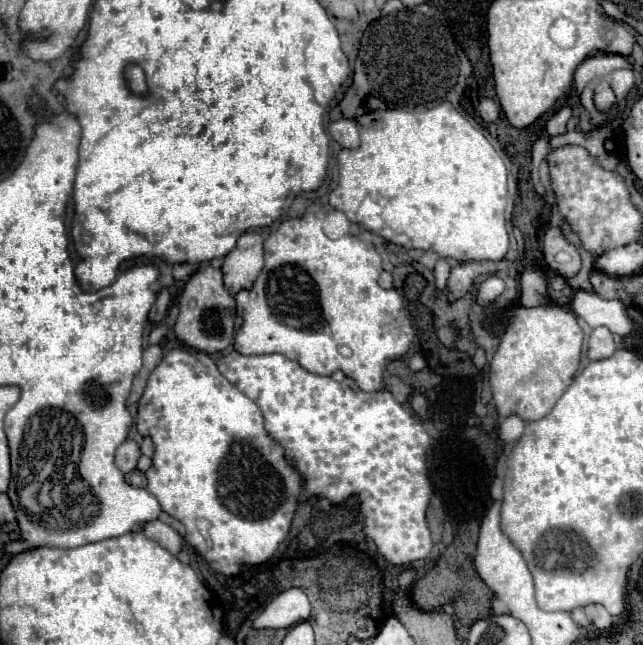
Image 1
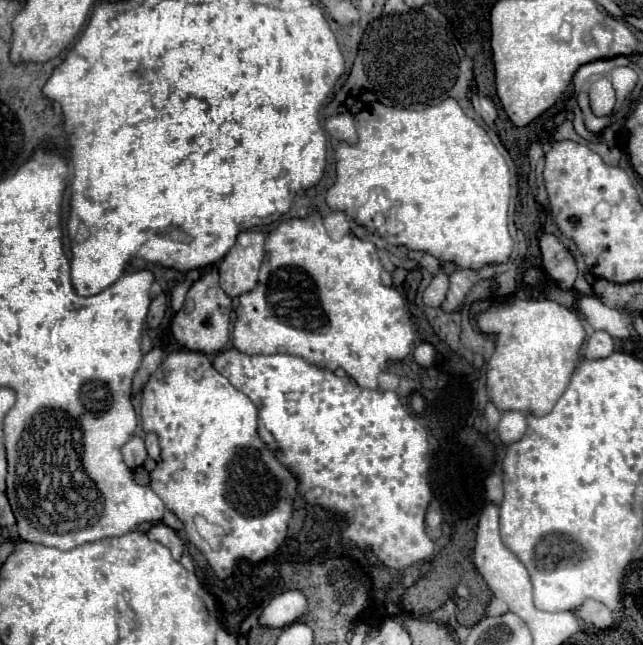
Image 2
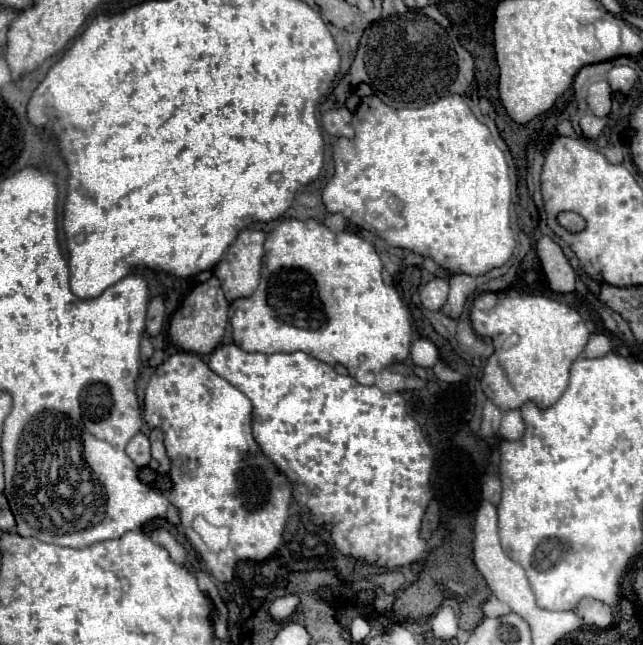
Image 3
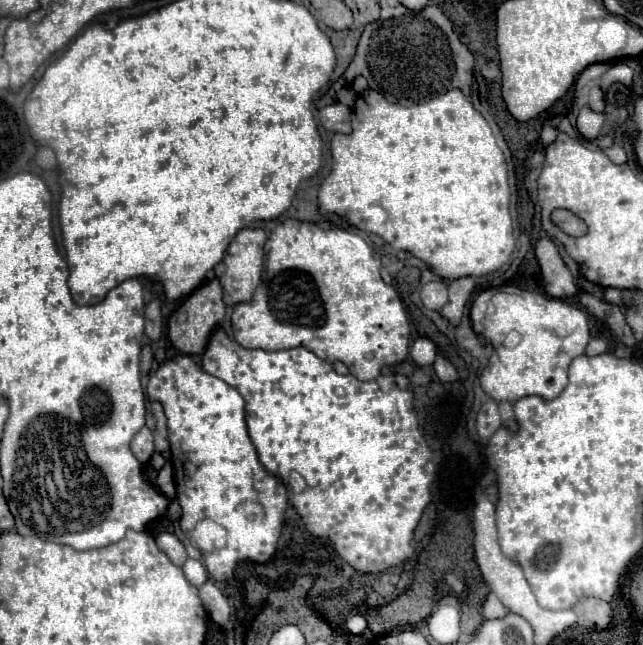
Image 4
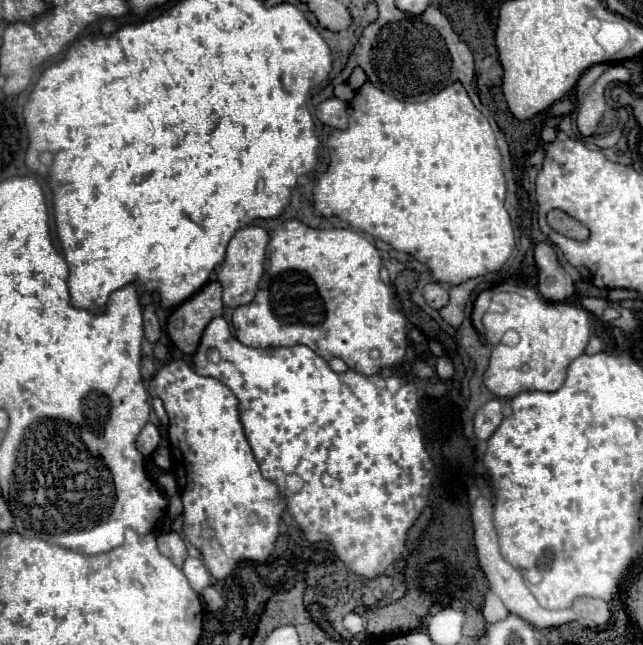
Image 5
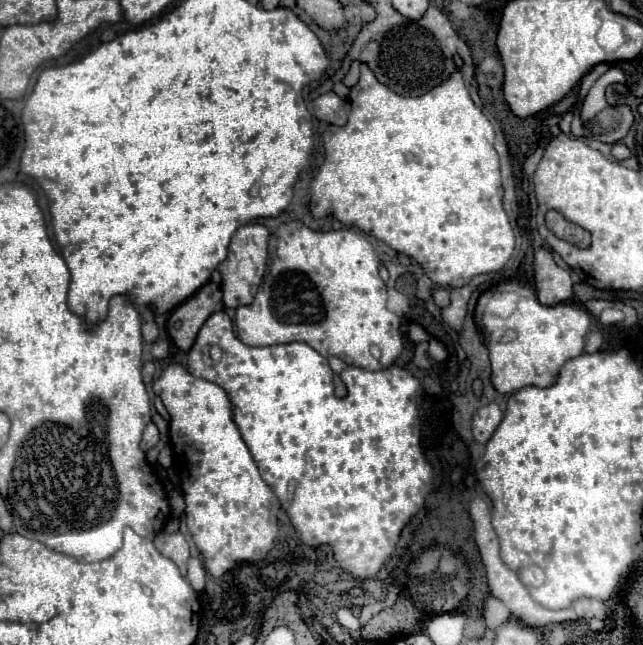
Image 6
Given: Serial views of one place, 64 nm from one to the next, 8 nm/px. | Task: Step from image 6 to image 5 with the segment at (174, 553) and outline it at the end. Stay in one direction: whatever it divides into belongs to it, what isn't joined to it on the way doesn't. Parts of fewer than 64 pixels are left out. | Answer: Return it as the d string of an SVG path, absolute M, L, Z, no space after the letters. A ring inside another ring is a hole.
M168 532L168 534L160 534L158 536L158 548L164 556L168 556L178 568L182 568L188 552L184 546L184 540L180 538L180 534L176 532Z

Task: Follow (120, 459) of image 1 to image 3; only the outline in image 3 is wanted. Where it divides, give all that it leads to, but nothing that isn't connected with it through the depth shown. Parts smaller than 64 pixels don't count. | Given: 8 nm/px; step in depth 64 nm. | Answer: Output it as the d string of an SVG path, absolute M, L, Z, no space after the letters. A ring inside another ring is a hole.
M138 432L126 446L126 454L136 462L136 466L146 466L152 456L150 456L150 440L146 434Z

